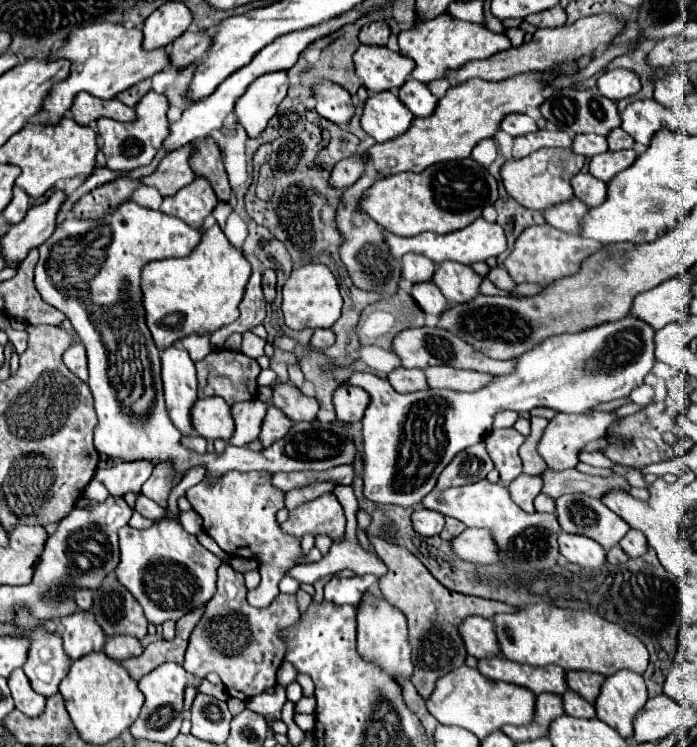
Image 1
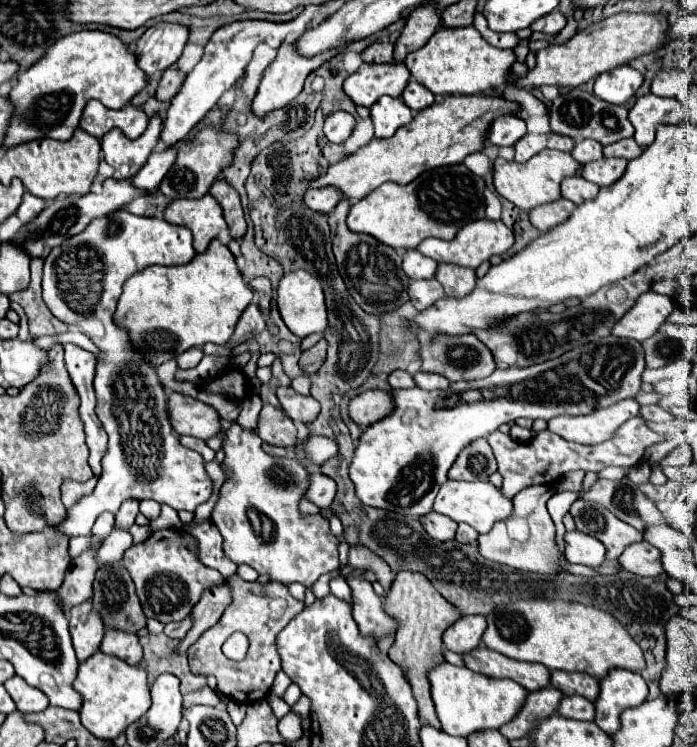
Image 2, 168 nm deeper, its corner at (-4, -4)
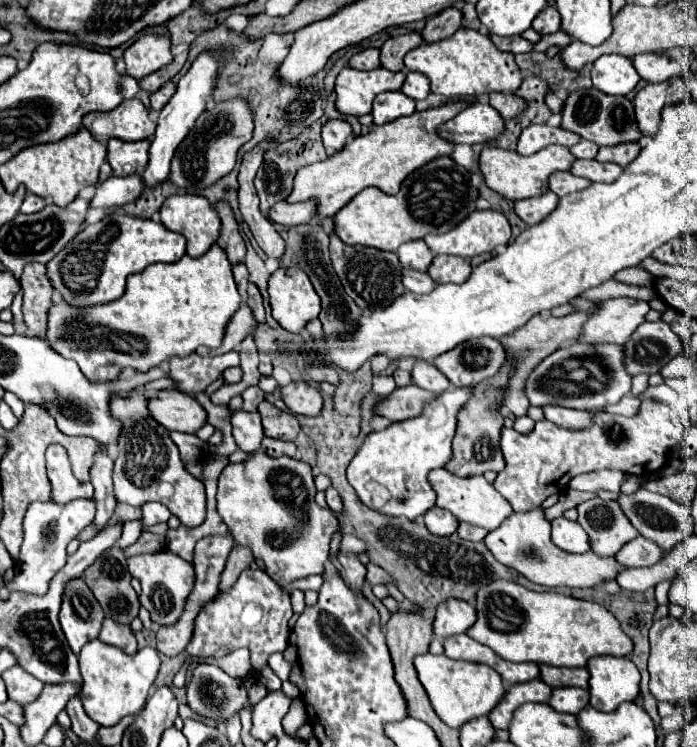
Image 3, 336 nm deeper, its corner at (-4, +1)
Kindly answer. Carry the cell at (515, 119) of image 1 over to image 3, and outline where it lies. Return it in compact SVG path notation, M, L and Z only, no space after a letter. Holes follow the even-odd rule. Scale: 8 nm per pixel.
M475 102L461 110L455 118L441 124L439 134L453 144L479 144L493 142L503 132L503 118L487 102Z

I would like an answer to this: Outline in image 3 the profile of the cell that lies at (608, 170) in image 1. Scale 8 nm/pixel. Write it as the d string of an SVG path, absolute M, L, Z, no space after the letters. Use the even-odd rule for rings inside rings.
M575 160L571 166L571 174L583 176L591 182L615 182L621 176L623 168L613 162L597 162L597 160Z

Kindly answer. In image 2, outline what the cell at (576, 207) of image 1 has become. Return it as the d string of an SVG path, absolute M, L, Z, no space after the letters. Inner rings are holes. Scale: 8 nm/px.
M557 199L553 203L545 203L545 205L539 205L535 209L529 211L529 219L531 219L531 225L537 227L539 231L549 231L553 227L557 227L561 221L565 221L569 217L569 213L573 213L575 205L569 201L569 199Z

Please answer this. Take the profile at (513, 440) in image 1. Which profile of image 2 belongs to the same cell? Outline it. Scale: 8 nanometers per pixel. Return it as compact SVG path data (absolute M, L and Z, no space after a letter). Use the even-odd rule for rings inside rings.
M633 417L625 421L613 435L611 439L599 443L599 445L579 445L579 443L569 443L561 439L559 435L551 433L545 429L543 433L537 433L531 443L517 443L509 435L501 431L493 431L489 435L489 445L493 447L495 459L499 463L499 473L503 475L503 487L501 493L507 499L513 499L521 489L529 485L555 485L565 473L569 471L601 471L609 465L613 467L635 467L645 455L645 449L665 441L665 435L655 433L647 427L647 423L641 417Z

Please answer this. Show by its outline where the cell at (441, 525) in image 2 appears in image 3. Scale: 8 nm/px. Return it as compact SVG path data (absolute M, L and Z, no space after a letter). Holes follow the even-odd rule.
M433 506L423 516L423 520L425 520L427 530L433 532L435 536L451 536L457 530L457 526L459 526L459 520L451 512L445 512L445 510L437 508L437 506Z

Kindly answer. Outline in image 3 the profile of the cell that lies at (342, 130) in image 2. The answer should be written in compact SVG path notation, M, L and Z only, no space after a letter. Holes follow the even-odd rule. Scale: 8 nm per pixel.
M327 120L323 122L323 144L329 152L339 152L347 140L351 138L353 130L347 120Z

